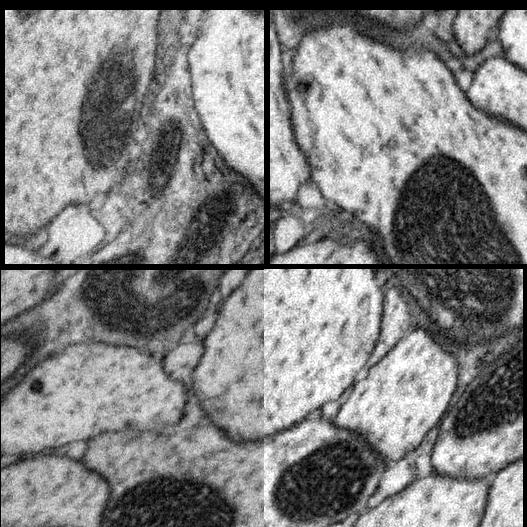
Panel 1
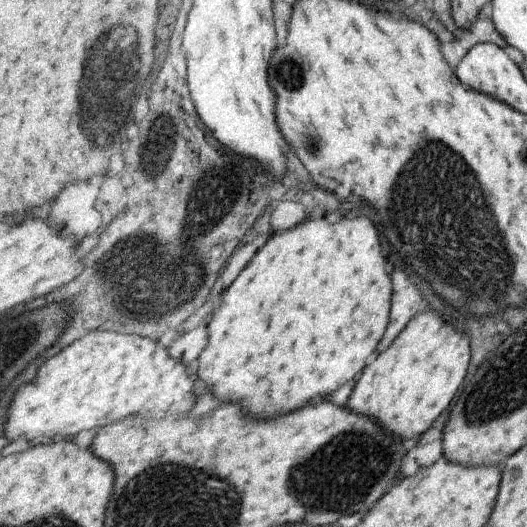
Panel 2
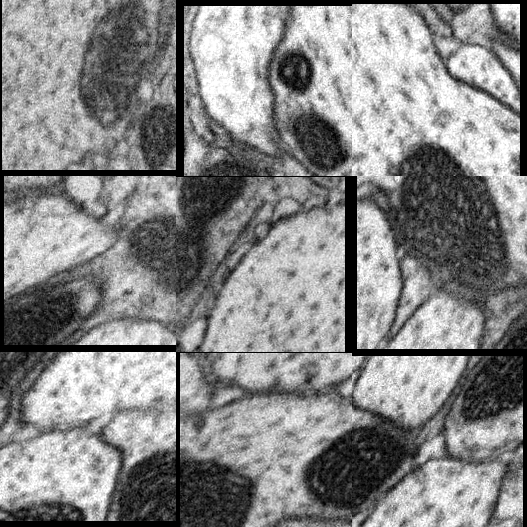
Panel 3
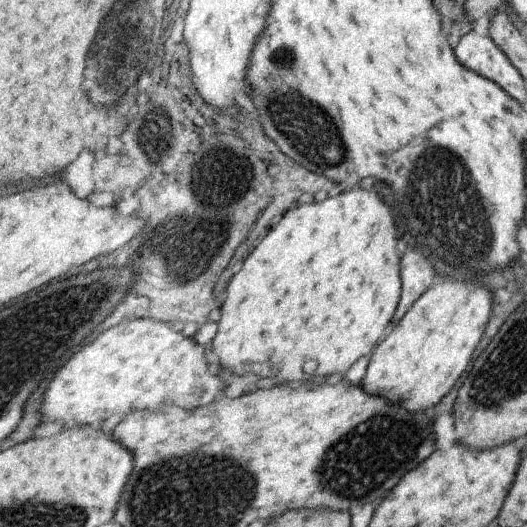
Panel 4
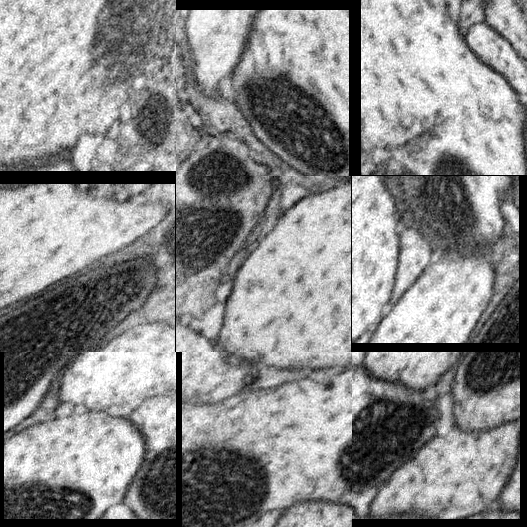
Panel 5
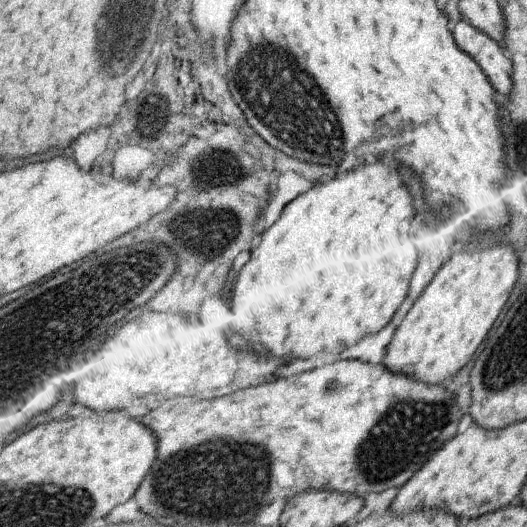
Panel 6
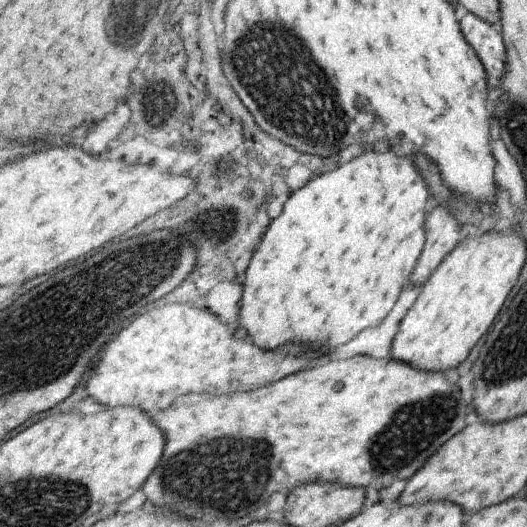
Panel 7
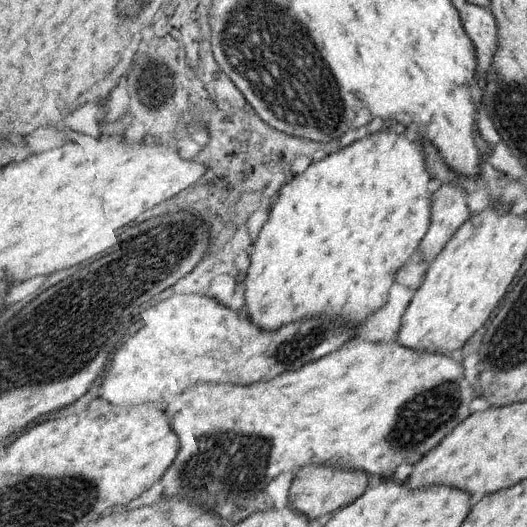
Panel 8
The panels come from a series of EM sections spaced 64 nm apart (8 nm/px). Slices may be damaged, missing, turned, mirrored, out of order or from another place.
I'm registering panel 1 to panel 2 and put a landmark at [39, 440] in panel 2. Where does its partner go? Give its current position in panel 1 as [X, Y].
[40, 446]

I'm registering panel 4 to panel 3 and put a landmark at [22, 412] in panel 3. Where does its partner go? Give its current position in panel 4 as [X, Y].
[23, 419]

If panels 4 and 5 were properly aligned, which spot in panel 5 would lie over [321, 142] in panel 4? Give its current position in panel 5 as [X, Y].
[319, 151]

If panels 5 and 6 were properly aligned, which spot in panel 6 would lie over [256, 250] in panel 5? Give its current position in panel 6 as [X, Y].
[253, 252]

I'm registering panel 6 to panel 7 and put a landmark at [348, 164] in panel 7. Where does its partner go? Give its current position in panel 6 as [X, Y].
[344, 166]

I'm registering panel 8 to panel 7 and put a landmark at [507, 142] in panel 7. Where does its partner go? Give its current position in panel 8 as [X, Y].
[504, 136]

